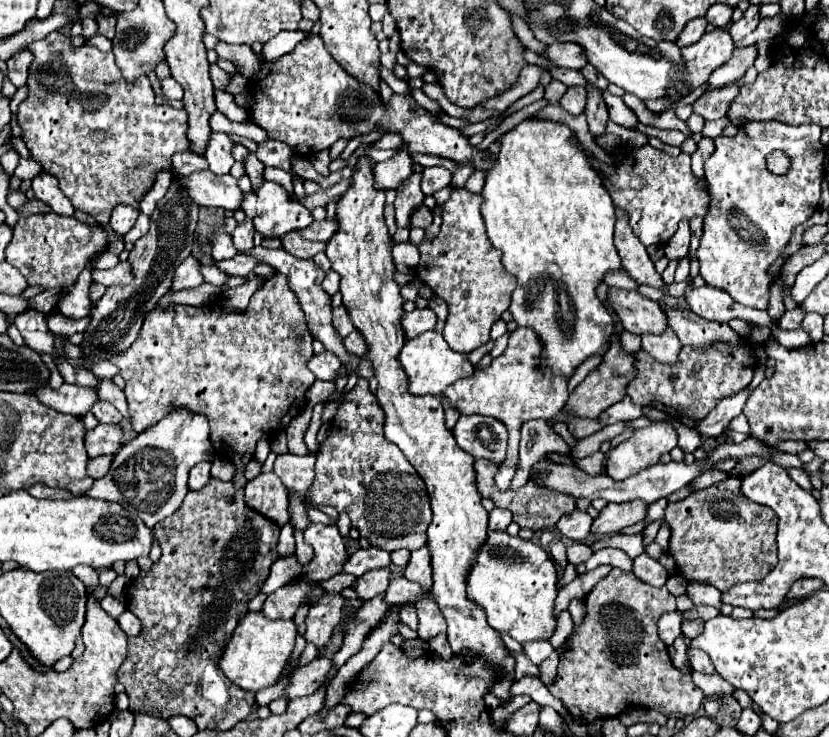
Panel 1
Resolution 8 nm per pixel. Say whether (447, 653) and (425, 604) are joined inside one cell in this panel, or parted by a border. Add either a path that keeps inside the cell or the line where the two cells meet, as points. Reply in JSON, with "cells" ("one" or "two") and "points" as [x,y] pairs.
{"cells":"two","points":[[428,643],[430,642],[430,640],[436,638],[436,636],[438,636],[439,634],[447,632]]}

